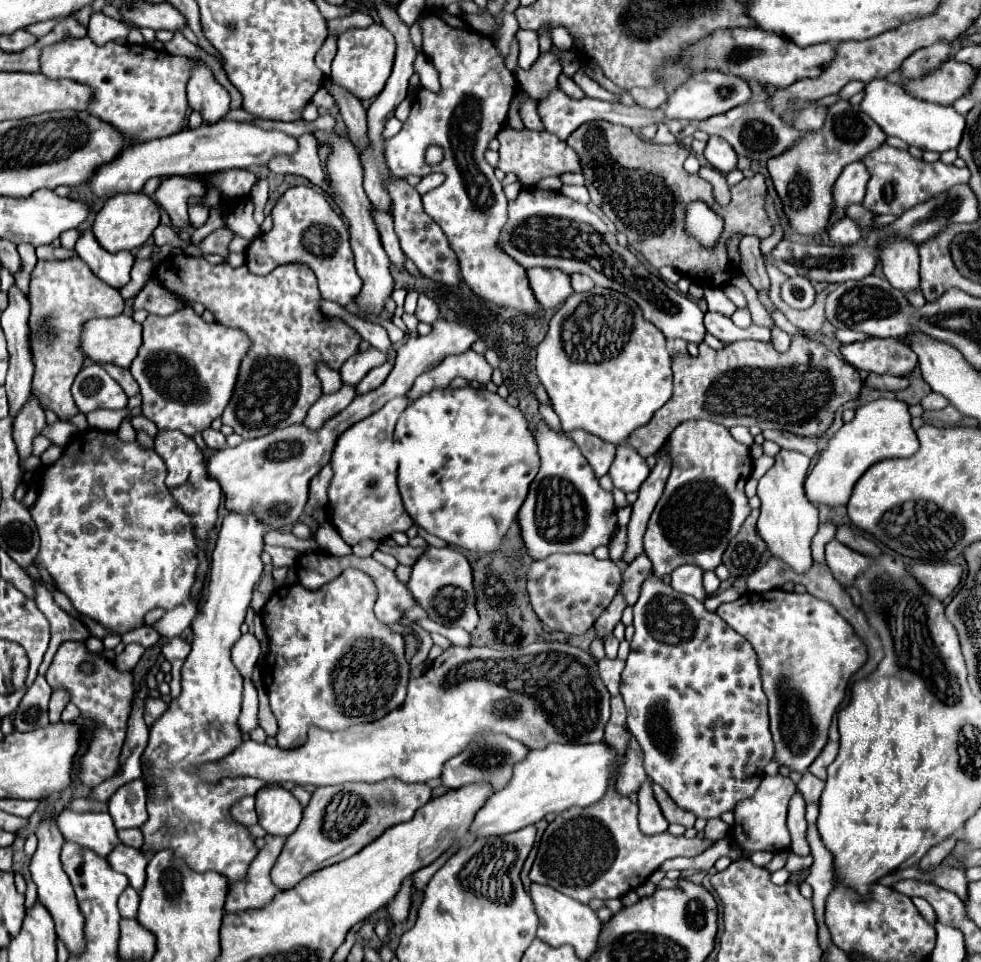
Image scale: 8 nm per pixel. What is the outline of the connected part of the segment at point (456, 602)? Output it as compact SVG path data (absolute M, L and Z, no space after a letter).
M453 546L445 548L429 548L421 560L415 562L411 580L407 582L413 598L423 606L431 620L443 626L461 626L467 632L477 628L477 608L475 608L475 588L473 588L473 570L469 560L461 554L461 550Z

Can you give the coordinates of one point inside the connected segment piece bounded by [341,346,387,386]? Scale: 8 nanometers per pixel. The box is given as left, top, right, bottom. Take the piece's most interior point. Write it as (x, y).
(355, 368)

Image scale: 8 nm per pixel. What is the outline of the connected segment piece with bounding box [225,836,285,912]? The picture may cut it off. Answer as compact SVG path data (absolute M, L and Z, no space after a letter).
M265 836L265 846L257 852L253 858L253 864L249 864L249 872L245 880L239 880L237 884L229 886L227 898L225 898L225 912L241 912L251 908L261 908L279 892L279 888L273 886L269 878L269 870L275 864L275 858L279 856L283 848L285 838L281 836Z

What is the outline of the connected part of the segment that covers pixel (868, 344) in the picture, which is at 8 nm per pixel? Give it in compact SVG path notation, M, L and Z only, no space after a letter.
M873 338L841 346L843 358L857 370L905 376L917 366L915 352L895 338Z

